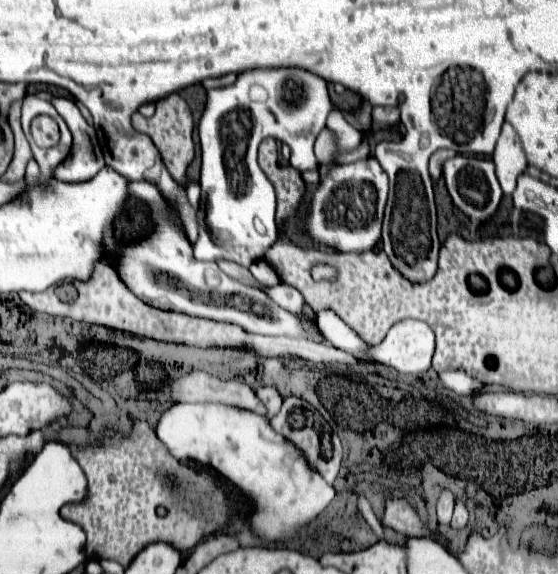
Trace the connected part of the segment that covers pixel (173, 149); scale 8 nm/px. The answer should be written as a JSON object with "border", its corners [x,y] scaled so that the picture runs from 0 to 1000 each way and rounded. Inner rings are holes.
{"border":[[[308,162],[294,172],[287,172],[280,179],[280,197],[269,207],[251,197],[240,197],[237,211],[240,211],[240,225],[247,232],[262,232],[272,242],[272,249],[283,256],[294,284],[344,284],[348,280],[351,256],[348,256],[348,242],[344,242],[344,228],[348,228],[344,193],[319,162]],[[312,218],[315,218],[315,235],[312,235]]]}

